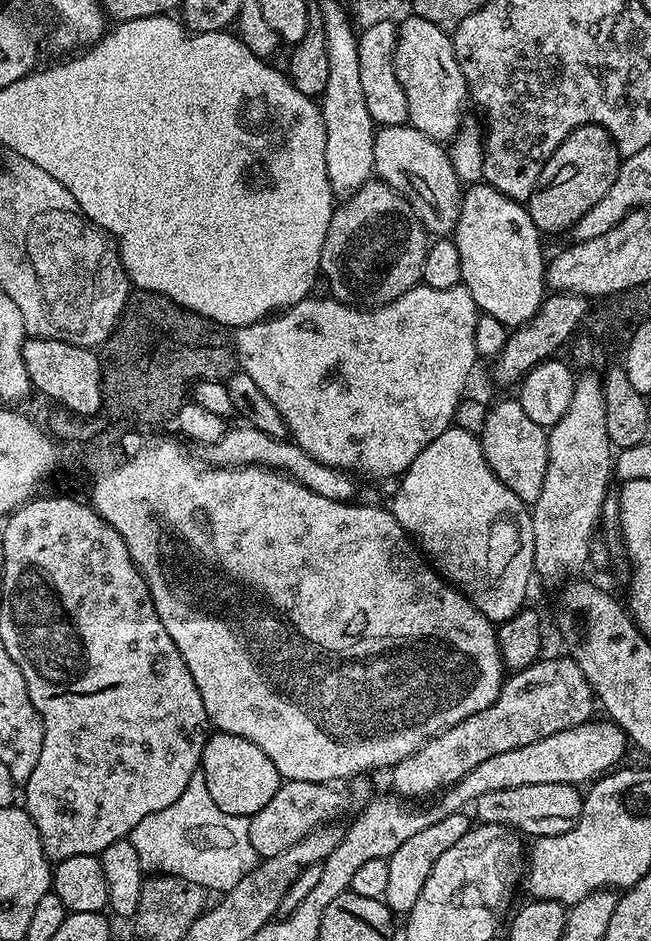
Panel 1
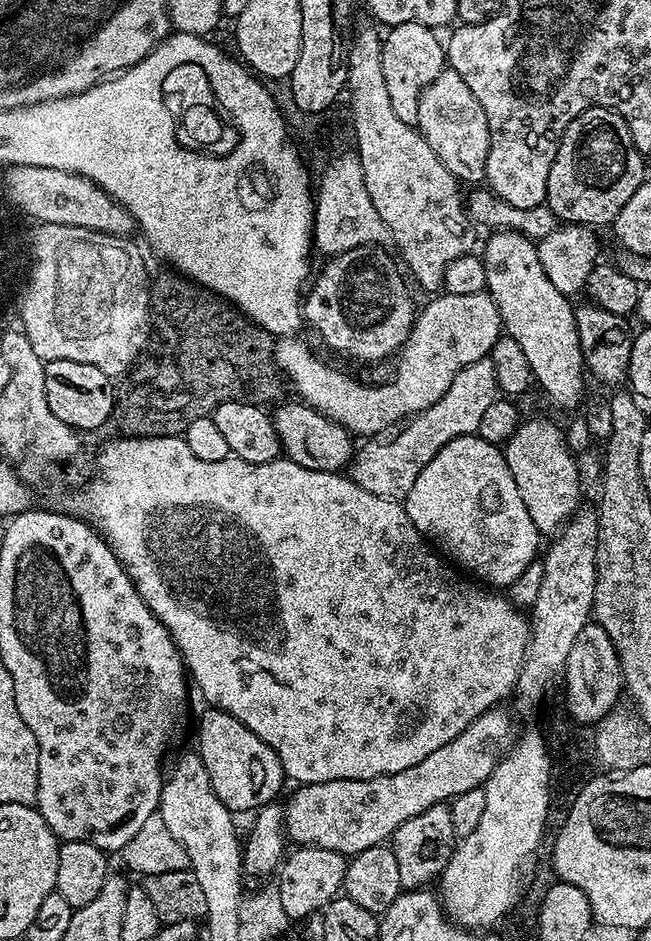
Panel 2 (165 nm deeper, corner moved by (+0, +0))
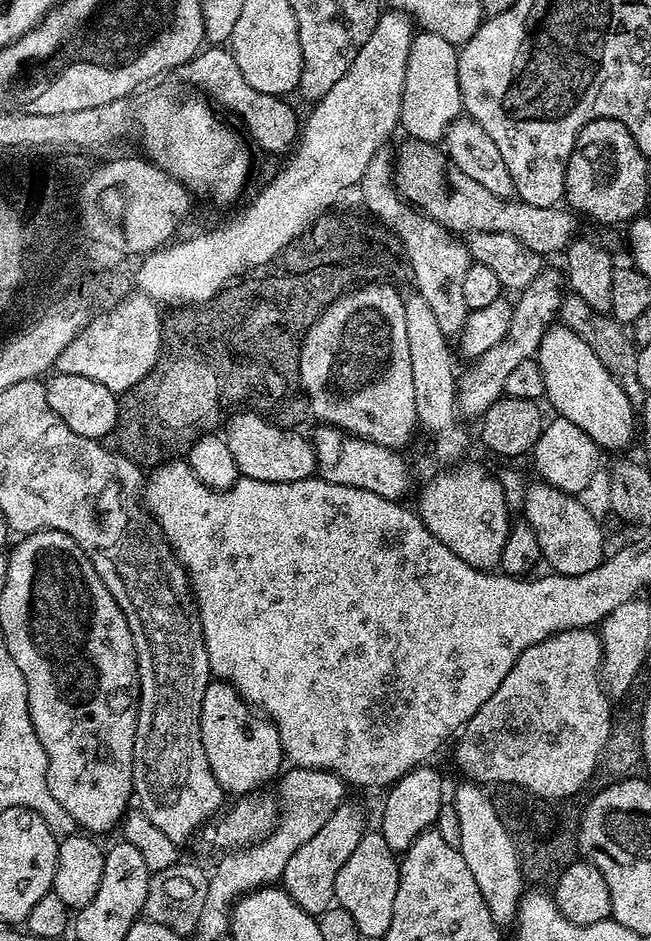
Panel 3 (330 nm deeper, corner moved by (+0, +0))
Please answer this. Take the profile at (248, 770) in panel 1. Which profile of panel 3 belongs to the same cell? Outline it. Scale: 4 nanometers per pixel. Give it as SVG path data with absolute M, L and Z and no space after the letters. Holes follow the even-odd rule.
M213 679L202 694L202 750L206 750L206 762L225 793L239 798L255 793L281 775L280 763L285 763L284 747L278 738L275 724L261 714L236 692L236 687L225 681Z

